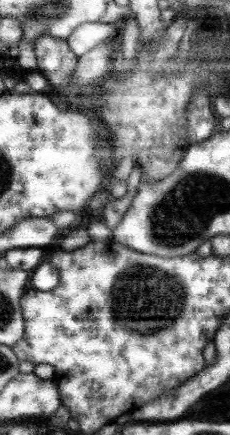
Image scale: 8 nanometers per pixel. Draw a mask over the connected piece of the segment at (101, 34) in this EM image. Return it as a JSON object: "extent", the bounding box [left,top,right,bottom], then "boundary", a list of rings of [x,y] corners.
{"extent":[67,23,120,57],"boundary":[[[88,23],[77,28],[72,36],[67,40],[71,51],[81,57],[94,47],[99,46],[101,42],[105,42],[111,36],[117,36],[120,25],[105,24],[105,23]]]}

